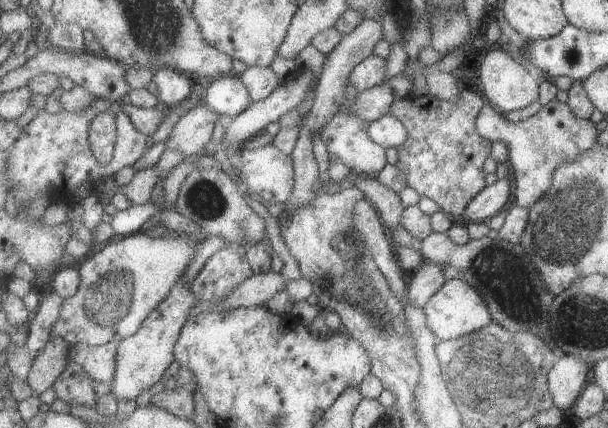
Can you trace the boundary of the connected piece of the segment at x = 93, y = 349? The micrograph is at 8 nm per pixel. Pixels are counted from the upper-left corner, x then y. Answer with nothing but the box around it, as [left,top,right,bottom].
[70,343,119,382]

